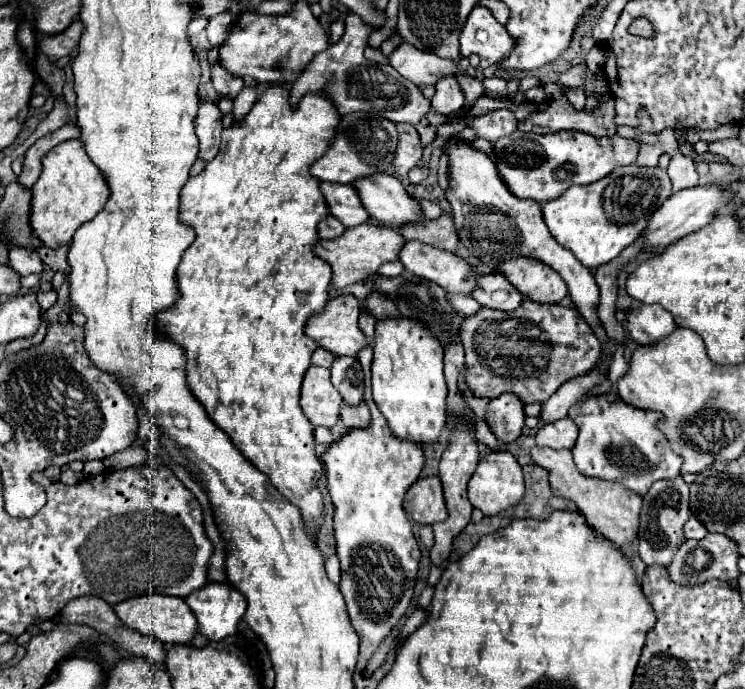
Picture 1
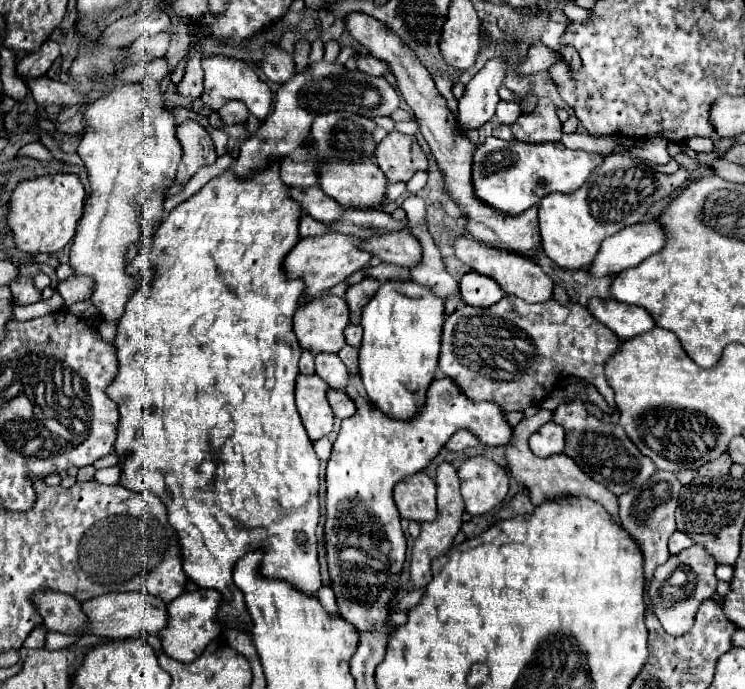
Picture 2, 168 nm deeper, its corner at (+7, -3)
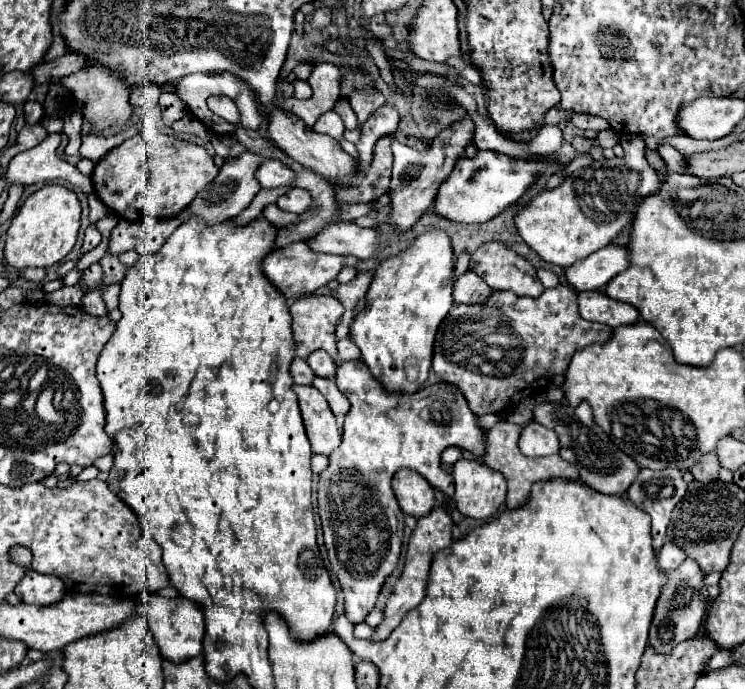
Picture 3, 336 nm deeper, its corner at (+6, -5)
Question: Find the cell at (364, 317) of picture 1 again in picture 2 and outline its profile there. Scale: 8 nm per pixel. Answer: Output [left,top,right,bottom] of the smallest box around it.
[345,326,363,348]

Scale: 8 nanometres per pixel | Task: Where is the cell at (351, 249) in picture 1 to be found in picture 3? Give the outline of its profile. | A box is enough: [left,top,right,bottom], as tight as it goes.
[264,242,344,300]

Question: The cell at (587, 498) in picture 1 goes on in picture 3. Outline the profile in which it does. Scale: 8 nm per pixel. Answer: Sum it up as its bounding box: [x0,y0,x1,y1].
[486,422,578,508]

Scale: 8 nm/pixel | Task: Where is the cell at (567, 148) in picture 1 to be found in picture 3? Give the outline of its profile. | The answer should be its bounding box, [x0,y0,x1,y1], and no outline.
[434,150,564,224]

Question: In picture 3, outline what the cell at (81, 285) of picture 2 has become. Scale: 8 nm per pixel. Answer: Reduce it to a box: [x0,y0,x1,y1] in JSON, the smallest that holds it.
[78,262,104,294]

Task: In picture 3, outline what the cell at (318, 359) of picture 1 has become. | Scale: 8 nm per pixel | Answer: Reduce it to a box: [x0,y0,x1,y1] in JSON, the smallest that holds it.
[290,358,314,384]

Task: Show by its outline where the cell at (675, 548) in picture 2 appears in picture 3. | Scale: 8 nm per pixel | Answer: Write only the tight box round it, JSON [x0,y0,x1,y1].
[658,542,686,570]

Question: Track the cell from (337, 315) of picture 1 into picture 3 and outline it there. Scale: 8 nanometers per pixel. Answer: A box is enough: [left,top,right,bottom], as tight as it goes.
[290,296,342,364]

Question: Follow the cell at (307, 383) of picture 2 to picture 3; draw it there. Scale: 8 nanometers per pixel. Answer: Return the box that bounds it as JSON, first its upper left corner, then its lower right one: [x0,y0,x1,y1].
[292,384,340,456]

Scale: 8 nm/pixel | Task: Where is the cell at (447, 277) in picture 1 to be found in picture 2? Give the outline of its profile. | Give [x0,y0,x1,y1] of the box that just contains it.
[361,230,421,268]

